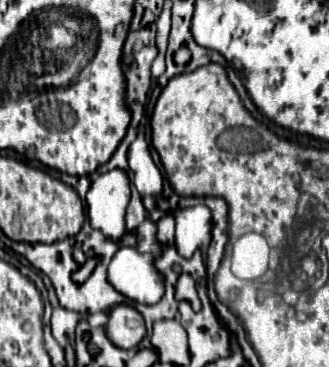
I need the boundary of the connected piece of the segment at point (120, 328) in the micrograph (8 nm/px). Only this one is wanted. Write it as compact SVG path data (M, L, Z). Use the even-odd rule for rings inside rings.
M117 304L109 310L109 322L105 326L105 332L107 338L119 348L133 348L147 334L143 316L129 304Z

